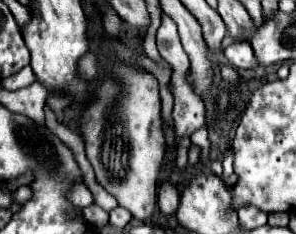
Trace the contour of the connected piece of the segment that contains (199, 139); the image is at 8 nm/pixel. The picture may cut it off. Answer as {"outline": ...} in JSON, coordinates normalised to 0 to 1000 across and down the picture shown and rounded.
{"outline":[[[699,534],[672,543],[652,577],[645,577],[645,611],[679,628],[679,679],[699,688],[706,679],[706,594],[699,594]]]}

